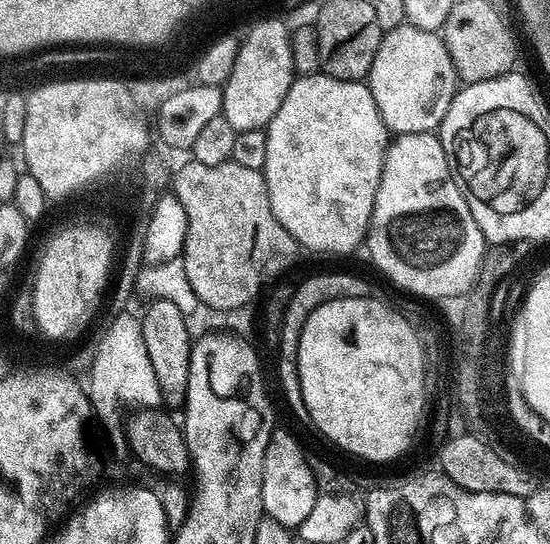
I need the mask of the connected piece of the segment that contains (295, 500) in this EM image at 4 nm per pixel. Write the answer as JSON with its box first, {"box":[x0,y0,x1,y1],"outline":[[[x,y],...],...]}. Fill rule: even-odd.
{"box":[263,430,319,528],"outline":[[[273,430],[267,453],[263,457],[263,512],[285,528],[300,528],[307,513],[311,513],[311,508],[315,506],[319,492],[309,461],[310,456],[305,455],[300,441],[291,432]]]}

